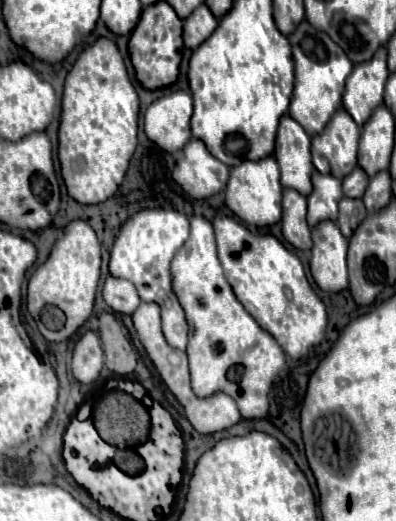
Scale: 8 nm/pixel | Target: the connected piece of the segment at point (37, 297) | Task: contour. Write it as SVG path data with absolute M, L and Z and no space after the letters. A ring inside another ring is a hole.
M74 220L66 226L64 236L52 248L48 260L36 268L34 276L28 282L28 312L34 316L40 334L48 342L62 342L76 334L76 330L88 320L94 308L94 296L100 278L100 242L96 232L84 222ZM44 306L58 306L66 314L66 326L62 330L48 330L40 322L40 310Z

